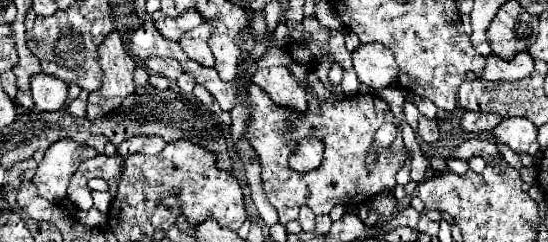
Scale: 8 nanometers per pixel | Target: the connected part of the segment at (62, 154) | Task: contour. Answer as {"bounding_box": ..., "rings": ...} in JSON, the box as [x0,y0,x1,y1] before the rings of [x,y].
{"bounding_box":[33,139,97,201],"rings":[[[61,139],[55,141],[43,161],[37,167],[37,173],[33,177],[35,187],[39,189],[39,195],[43,199],[55,201],[55,199],[63,199],[67,195],[67,187],[69,181],[73,177],[73,173],[77,171],[77,167],[85,161],[85,159],[93,159],[97,155],[97,151],[89,145],[79,145],[73,139]]]}

